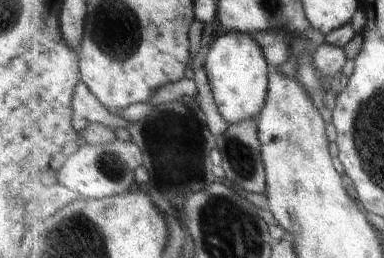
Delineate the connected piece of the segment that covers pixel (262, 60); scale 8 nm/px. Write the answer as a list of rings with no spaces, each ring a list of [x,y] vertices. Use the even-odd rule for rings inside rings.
[[[228,31],[216,38],[210,44],[205,69],[220,113],[229,124],[258,120],[270,97],[271,68],[262,45],[253,34]]]

